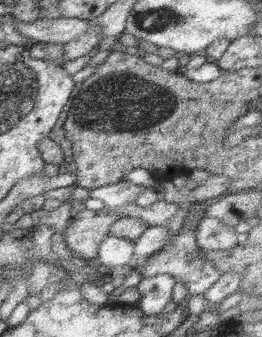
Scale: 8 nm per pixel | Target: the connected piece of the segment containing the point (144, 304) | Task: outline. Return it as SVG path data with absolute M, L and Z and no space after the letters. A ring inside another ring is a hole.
M167 273L142 277L136 286L141 298L135 306L148 317L163 313L165 306L172 300L175 285L175 279Z

